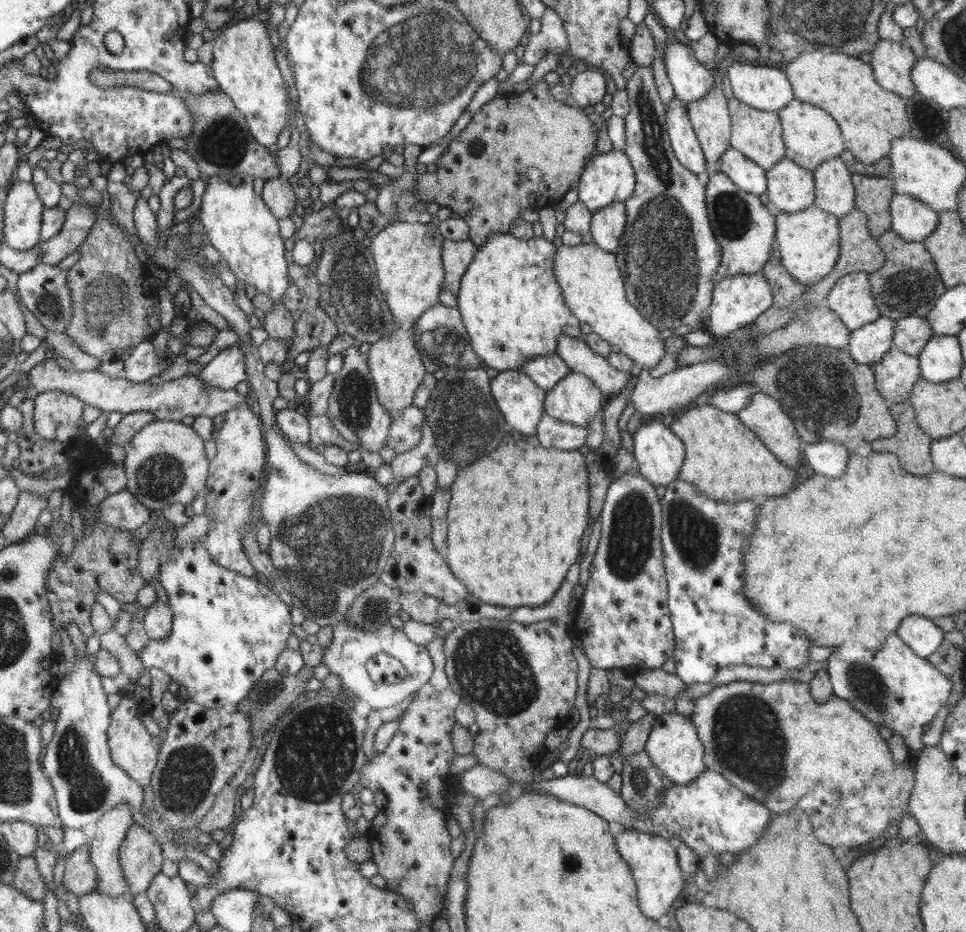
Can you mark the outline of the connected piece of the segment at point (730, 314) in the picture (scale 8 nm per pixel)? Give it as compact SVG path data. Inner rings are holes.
M758 274L732 275L720 278L715 284L706 322L712 336L721 339L748 323L753 323L760 314L773 305L773 294L765 276Z

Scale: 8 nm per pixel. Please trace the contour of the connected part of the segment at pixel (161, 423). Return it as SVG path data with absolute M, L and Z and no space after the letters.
M154 420L143 426L123 446L126 452L126 490L131 492L150 511L160 512L177 502L189 510L196 495L207 483L209 461L202 440L190 425L181 421Z

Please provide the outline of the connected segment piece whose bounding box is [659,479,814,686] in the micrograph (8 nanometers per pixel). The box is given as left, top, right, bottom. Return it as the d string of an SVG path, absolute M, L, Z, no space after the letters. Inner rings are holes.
M676 479L666 487L666 492L662 498L659 499L661 504L661 545L663 549L664 559L663 566L665 569L665 576L668 586L668 600L667 605L670 612L670 619L672 620L673 633L675 634L676 650L673 652L676 671L681 680L687 685L694 683L708 683L712 682L712 678L720 668L728 666L729 664L748 664L748 666L762 666L762 668L782 667L786 670L798 670L802 668L808 661L808 648L814 645L811 638L808 638L802 629L798 629L789 623L772 622L766 619L766 615L762 615L753 604L744 595L744 553L746 553L747 538L753 535L755 529L754 522L756 522L756 512L758 512L758 504L754 502L735 502L728 504L728 502L716 502L710 500L702 491L699 491L693 484L685 480Z

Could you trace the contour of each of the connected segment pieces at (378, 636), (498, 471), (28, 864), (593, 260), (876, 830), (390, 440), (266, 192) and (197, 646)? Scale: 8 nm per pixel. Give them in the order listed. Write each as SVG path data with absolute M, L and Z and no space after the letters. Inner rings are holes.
M348 622L333 627L333 637L330 646L325 650L322 663L328 666L332 674L337 674L342 681L342 695L352 700L364 700L372 710L396 706L399 702L416 693L422 686L430 682L434 664L430 653L424 645L410 641L403 630L394 628L390 623L380 626L375 631L354 628ZM384 653L397 658L405 669L404 680L397 685L385 685L375 682L368 674L366 663L374 655Z
M511 429L503 436L494 452L480 458L476 464L470 464L470 466L457 471L450 488L451 501L447 513L446 552L448 557L446 565L450 568L454 577L465 585L467 592L479 598L483 603L512 608L513 610L517 607L537 607L547 603L560 590L560 586L562 586L562 582L568 574L568 568L576 562L576 556L580 552L580 538L582 538L586 522L588 522L588 518L586 518L588 516L588 486L589 472L586 457L579 450L567 451L557 448L544 448L536 435L525 435Z
M33 856L20 857L16 863L13 887L34 900L45 896L44 880Z
M594 242L561 245L554 257L553 271L572 314L581 323L589 324L591 331L609 342L614 349L646 370L654 368L665 356L664 340L658 337L660 330L650 324L624 296L622 274L615 253L605 251Z
M790 681L772 682L772 684L756 684L756 682L732 682L718 686L698 698L694 702L694 710L691 714L692 722L697 728L700 742L704 747L703 761L708 769L719 772L728 782L736 785L744 794L751 796L760 804L767 806L772 813L785 813L798 807L804 811L813 827L813 833L817 840L829 847L838 848L848 846L860 846L872 842L876 836L890 835L905 814L909 814L908 801L913 787L913 771L905 769L907 761L902 765L894 763L892 752L889 751L888 743L884 736L880 735L876 724L870 723L869 719L862 718L861 712L844 699L832 695L823 703L816 702L810 695L810 688L805 683L793 683Z
M413 404L393 417L389 435L386 441L395 452L403 453L419 445L422 436L424 411Z
M286 176L265 180L261 197L276 219L284 219L291 216L295 211L301 210L296 206L294 187L288 182Z
M192 540L189 543L184 544L182 548L173 547L170 550L170 556L168 560L160 566L160 574L157 577L158 581L168 595L168 605L170 611L172 611L172 632L166 640L152 640L140 651L139 657L142 664L146 669L149 668L159 668L164 670L168 676L172 677L174 685L180 690L181 695L193 701L196 704L203 705L205 708L231 708L240 704L240 702L246 702L250 692L254 690L254 684L260 680L260 677L266 672L274 668L275 662L278 660L280 653L287 647L288 638L290 638L293 624L291 620L291 612L288 610L288 606L280 600L279 594L276 594L274 590L270 590L264 583L259 583L255 577L241 576L230 566L218 565L215 559L210 556L210 553L206 552L202 548L201 542L198 540Z

